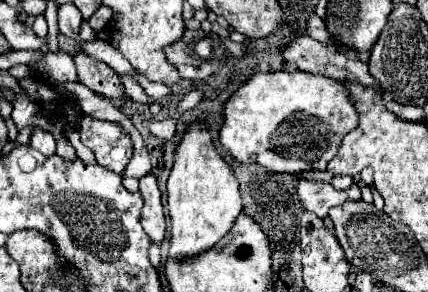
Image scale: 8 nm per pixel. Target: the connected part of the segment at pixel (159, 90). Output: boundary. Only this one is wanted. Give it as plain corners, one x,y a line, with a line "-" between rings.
140,77
138,79
140,81
140,85
142,85
142,89
152,97
152,99
164,99
164,97
168,97
172,91
170,91
170,87
166,87
166,85
156,85
156,83
150,83
150,81
146,81
144,77

